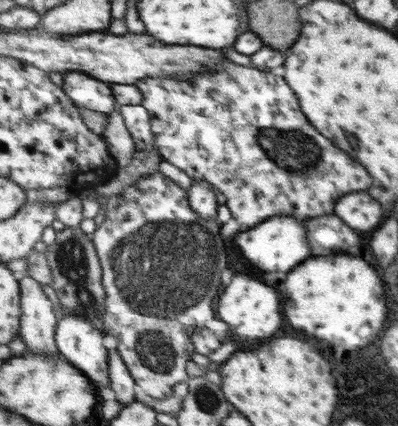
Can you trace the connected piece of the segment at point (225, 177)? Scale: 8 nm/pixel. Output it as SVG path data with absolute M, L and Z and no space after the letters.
M226 61L218 73L202 73L192 77L192 83L186 83L184 79L156 79L156 77L148 77L141 79L136 85L144 94L142 106L146 107L151 115L152 131L155 133L155 140L160 156L165 161L178 167L184 171L192 180L206 180L213 183L215 187L226 197L226 205L230 209L234 219L238 221L242 229L248 230L258 226L268 218L276 216L288 215L290 217L320 217L320 215L332 215L334 207L338 203L340 197L354 193L354 191L364 191L370 189L374 185L374 177L366 171L366 167L362 163L358 163L356 159L352 159L352 155L346 155L340 147L336 147L332 143L332 139L320 135L316 131L316 127L308 121L308 117L302 113L300 109L300 101L296 97L296 93L292 91L292 87L284 81L284 77L272 75L276 71L258 71L250 67L242 67L236 65L232 61Z

